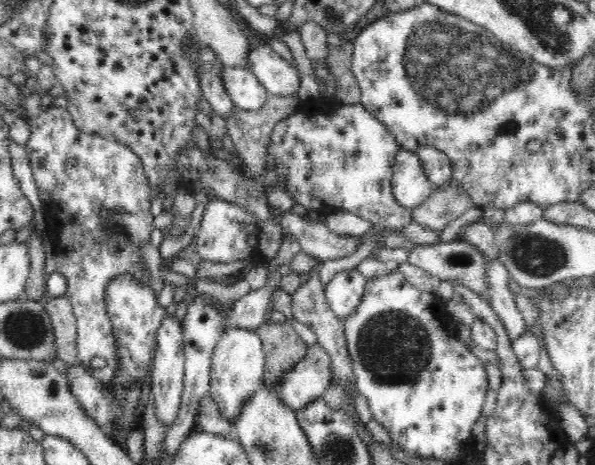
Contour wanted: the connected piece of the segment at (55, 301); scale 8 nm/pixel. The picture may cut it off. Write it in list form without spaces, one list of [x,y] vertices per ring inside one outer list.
[[[49,295],[47,302],[46,310],[53,325],[57,357],[60,358],[56,365],[58,371],[68,371],[68,367],[74,365],[83,367],[82,360],[77,354],[76,319],[69,299],[64,295]]]

